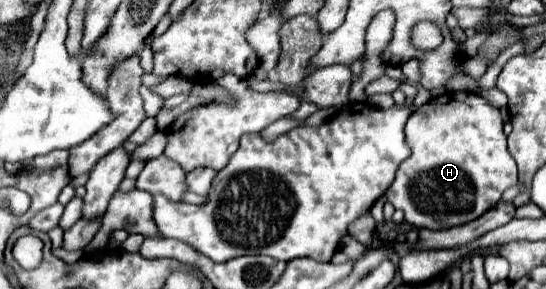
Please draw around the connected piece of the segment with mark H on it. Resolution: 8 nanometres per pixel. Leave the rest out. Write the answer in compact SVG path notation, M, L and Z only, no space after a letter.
M451 92L451 98L433 98L431 102L423 104L421 108L417 108L417 114L411 114L405 126L405 138L407 138L407 146L411 148L411 156L407 160L401 162L397 176L393 180L393 184L387 188L387 200L405 212L405 220L417 228L433 228L433 230L441 230L441 228L451 228L451 226L459 226L465 222L471 222L475 218L479 218L481 214L485 214L489 208L493 208L499 200L501 194L513 184L517 182L517 164L513 156L511 156L507 147L507 136L503 134L503 120L497 108L493 108L487 100L483 100L479 94L473 92Z

